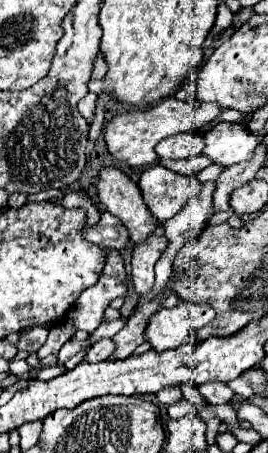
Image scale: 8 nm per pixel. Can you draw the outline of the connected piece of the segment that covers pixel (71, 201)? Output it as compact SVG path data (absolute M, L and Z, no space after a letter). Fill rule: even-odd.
M67 191L63 195L63 199L53 199L51 203L61 205L65 209L83 209L87 213L87 221L93 225L99 219L99 209L95 207L95 203L89 199L89 195L85 191Z

